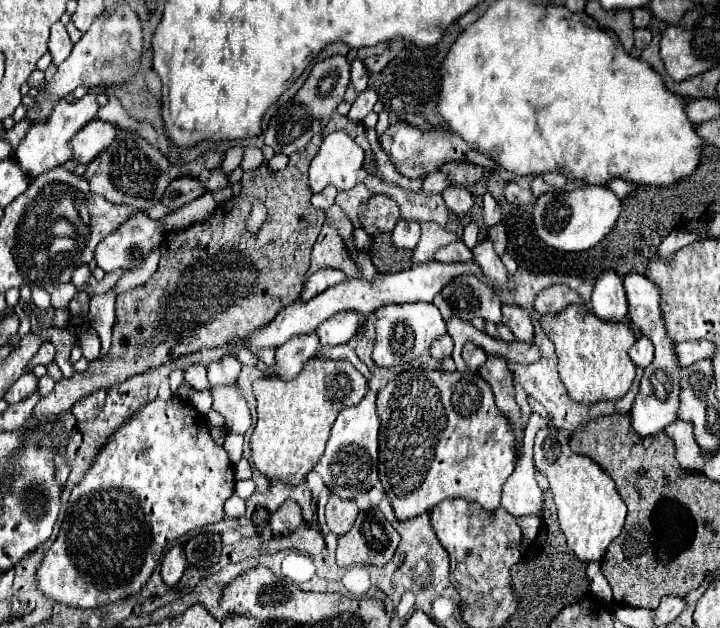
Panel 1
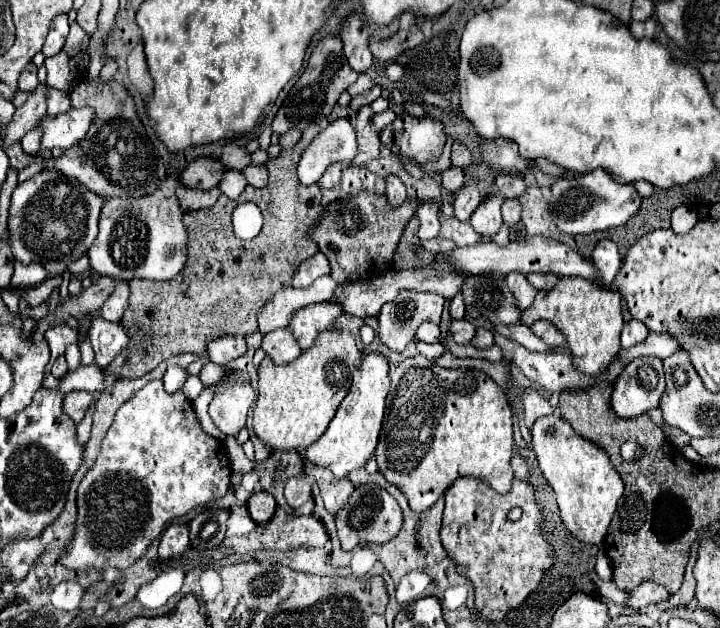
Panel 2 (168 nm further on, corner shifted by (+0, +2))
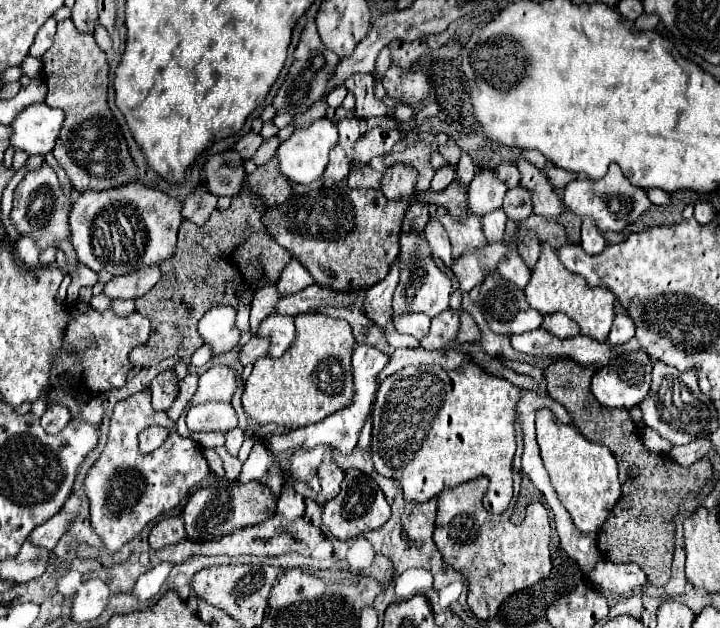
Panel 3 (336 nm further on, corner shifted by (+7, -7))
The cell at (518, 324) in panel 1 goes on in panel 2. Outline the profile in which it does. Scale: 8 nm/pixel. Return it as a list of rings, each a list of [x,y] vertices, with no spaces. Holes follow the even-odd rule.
[[[510,272],[508,278],[506,278],[506,282],[512,288],[512,294],[518,298],[520,308],[526,310],[532,304],[534,296],[536,296],[536,288],[528,282],[528,278],[522,272]]]

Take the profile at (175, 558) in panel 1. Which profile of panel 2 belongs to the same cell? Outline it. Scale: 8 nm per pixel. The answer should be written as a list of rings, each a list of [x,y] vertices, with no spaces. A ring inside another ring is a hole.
[[[170,524],[160,536],[158,554],[162,560],[170,560],[180,556],[188,546],[188,524]]]

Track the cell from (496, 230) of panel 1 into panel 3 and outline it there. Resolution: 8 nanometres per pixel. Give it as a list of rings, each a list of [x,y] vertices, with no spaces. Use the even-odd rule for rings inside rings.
[[[515,187],[515,189],[507,191],[505,201],[503,201],[503,211],[505,211],[507,219],[513,219],[513,221],[519,223],[533,213],[531,209],[533,207],[531,207],[531,201],[529,201],[529,193],[523,187]]]

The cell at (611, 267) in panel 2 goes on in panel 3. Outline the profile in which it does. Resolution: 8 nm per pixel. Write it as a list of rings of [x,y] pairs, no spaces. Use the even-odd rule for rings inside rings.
[[[591,219],[583,221],[583,227],[581,227],[581,247],[589,255],[599,255],[605,249],[605,239],[603,239],[601,231],[595,227],[595,223]]]

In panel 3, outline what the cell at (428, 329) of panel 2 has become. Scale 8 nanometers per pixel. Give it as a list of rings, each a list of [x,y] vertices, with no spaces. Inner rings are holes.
[[[409,313],[409,315],[403,315],[395,321],[395,329],[399,333],[407,333],[407,335],[413,335],[415,339],[423,339],[425,333],[429,333],[429,317],[423,315],[423,313]]]

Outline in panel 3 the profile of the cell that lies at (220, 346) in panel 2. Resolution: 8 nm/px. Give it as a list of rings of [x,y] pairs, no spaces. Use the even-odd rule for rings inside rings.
[[[215,305],[201,317],[197,331],[203,343],[211,347],[213,357],[233,351],[235,345],[239,343],[235,313],[237,311],[231,305]]]

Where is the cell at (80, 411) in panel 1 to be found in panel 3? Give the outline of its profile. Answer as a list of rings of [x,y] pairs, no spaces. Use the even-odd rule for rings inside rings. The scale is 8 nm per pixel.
[[[53,403],[53,405],[45,411],[45,415],[41,417],[41,425],[43,425],[43,429],[45,429],[47,433],[55,435],[55,433],[59,433],[59,431],[67,425],[69,419],[71,419],[69,409],[67,409],[65,405],[61,405],[61,403]]]

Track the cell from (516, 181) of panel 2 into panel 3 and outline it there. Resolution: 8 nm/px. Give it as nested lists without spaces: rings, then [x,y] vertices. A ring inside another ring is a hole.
[[[503,163],[503,165],[499,165],[499,167],[497,167],[497,177],[499,177],[499,181],[503,181],[509,189],[517,187],[517,185],[519,185],[519,179],[521,179],[521,175],[519,175],[519,171],[517,171],[517,167],[515,167],[513,163]]]

